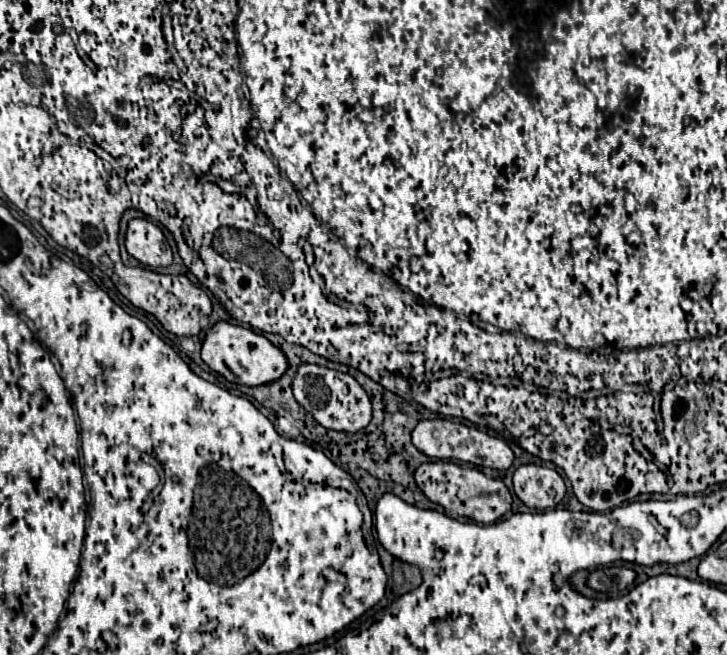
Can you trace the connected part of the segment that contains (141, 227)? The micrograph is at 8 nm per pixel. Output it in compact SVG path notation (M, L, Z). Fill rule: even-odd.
M132 219L126 229L126 251L148 267L166 267L172 263L172 249L164 243L164 235L158 225L152 225L148 219Z

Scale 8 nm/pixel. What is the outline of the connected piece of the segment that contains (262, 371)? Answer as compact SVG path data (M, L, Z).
M218 321L206 333L206 339L202 343L202 361L212 371L216 371L216 373L224 375L228 381L240 383L240 385L264 385L268 381L278 379L288 367L284 353L278 347L274 347L264 335L260 335L248 327L230 325L226 321Z

